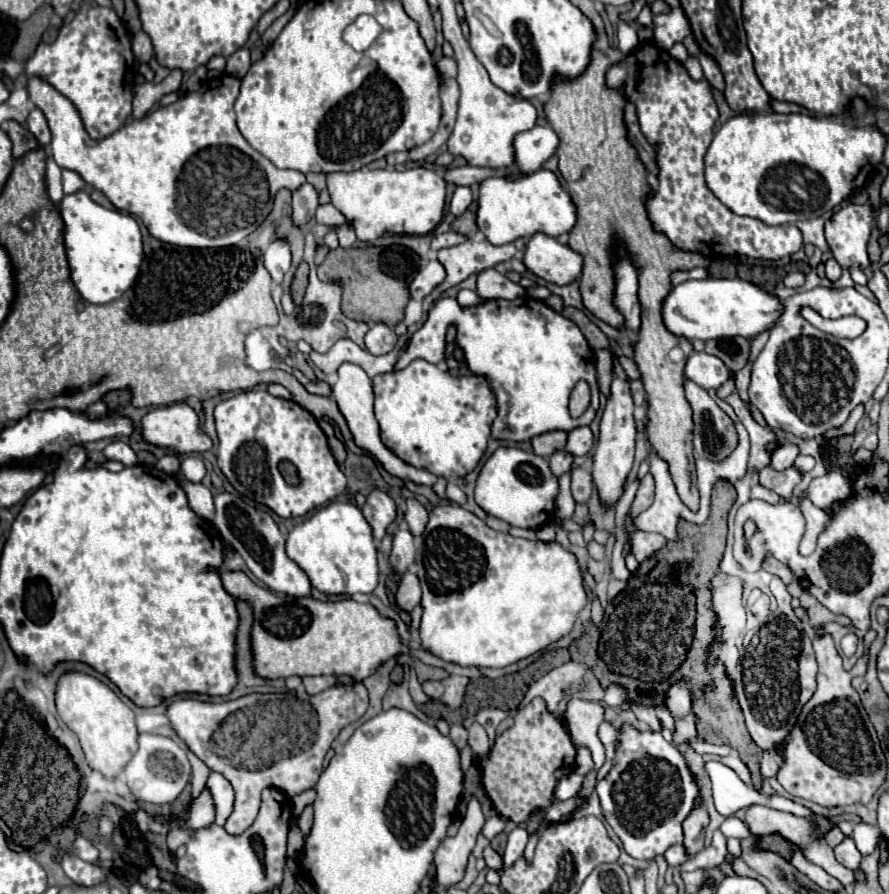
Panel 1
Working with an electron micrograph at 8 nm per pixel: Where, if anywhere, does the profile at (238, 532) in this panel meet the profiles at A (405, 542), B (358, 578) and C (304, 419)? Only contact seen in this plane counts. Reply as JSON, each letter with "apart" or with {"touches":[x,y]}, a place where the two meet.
{"A":"apart","B":{"touches":[296,562]},"C":{"touches":[247,499]}}

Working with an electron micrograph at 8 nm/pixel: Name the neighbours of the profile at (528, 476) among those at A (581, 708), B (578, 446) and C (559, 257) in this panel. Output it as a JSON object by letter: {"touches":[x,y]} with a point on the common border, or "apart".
{"A":"apart","B":"apart","C":"apart"}

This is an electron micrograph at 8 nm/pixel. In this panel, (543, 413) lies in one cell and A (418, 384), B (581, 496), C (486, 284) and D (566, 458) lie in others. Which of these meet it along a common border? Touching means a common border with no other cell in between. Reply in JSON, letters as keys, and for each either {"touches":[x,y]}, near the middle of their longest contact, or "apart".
{"A":{"touches":[493,398]},"B":"apart","C":{"touches":[505,298]},"D":"apart"}

